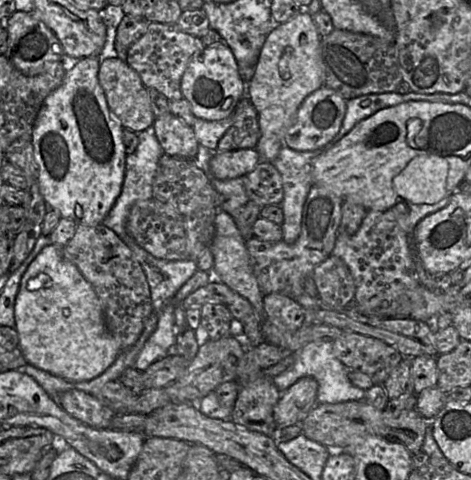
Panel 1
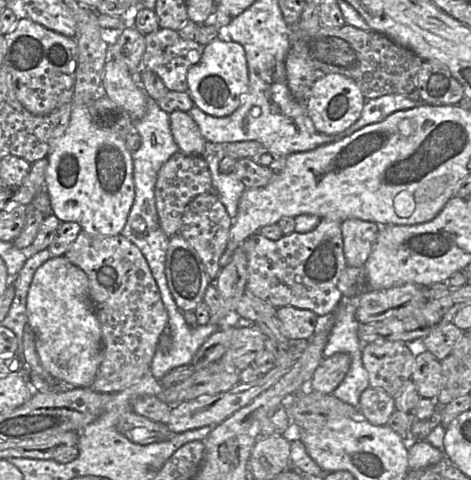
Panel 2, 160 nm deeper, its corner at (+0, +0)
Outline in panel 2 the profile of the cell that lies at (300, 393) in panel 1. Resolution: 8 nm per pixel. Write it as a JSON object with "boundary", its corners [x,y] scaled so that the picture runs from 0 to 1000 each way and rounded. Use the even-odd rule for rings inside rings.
{"boundary":[[[713,735],[690,746],[658,794],[660,810],[688,821],[705,821],[730,792],[743,763],[745,746],[735,735]]]}

